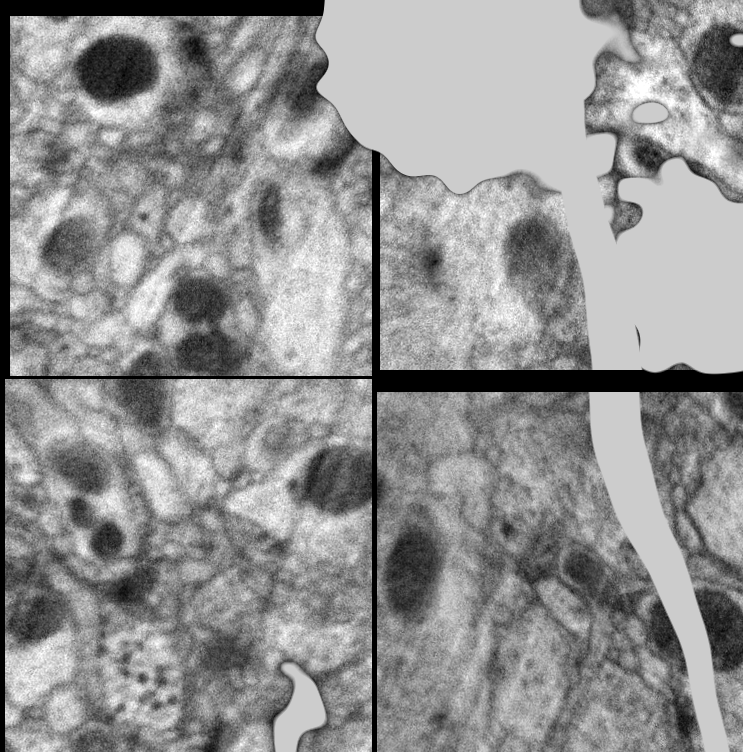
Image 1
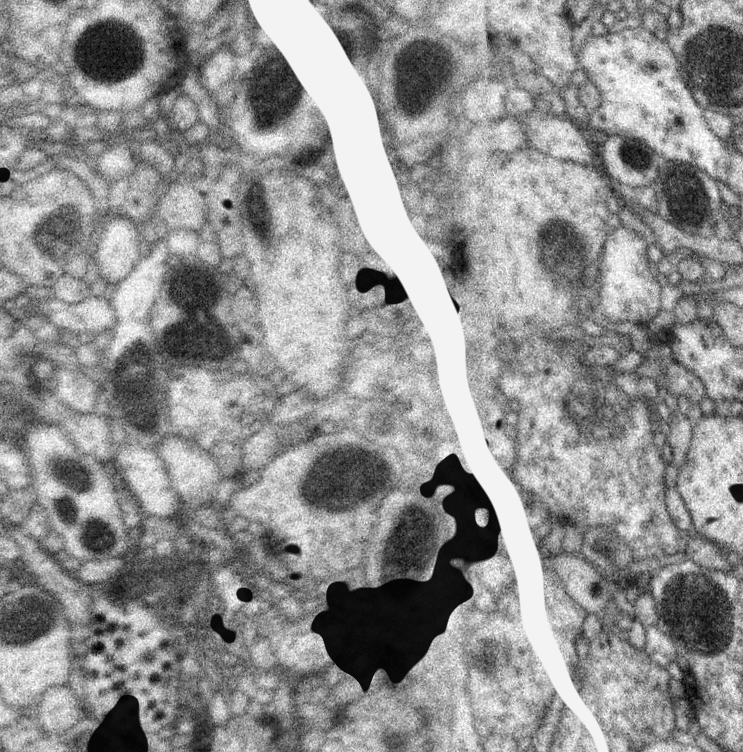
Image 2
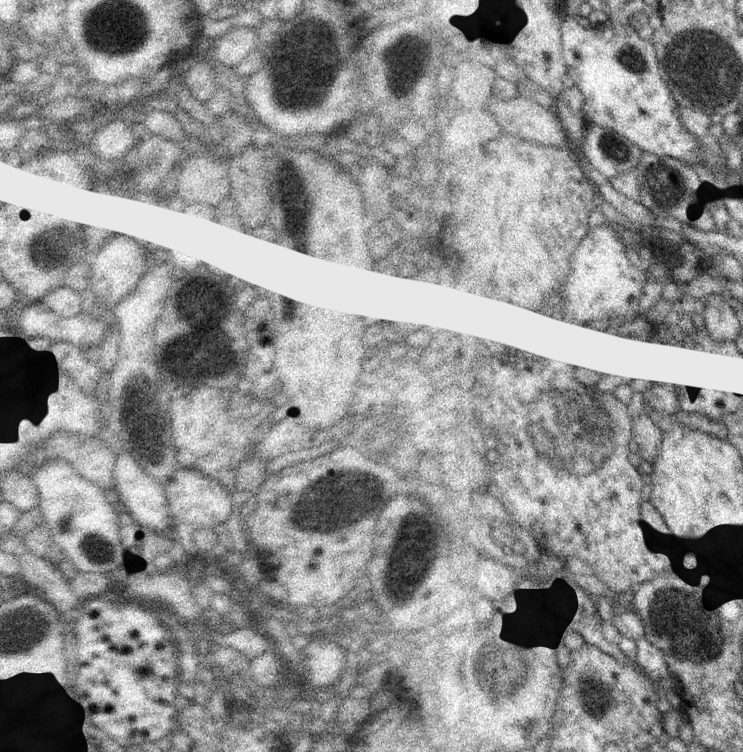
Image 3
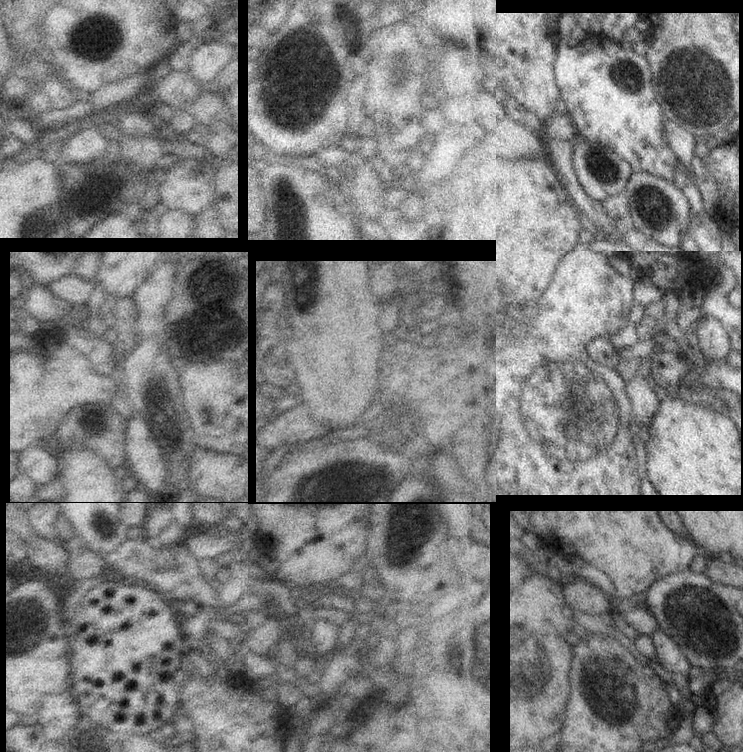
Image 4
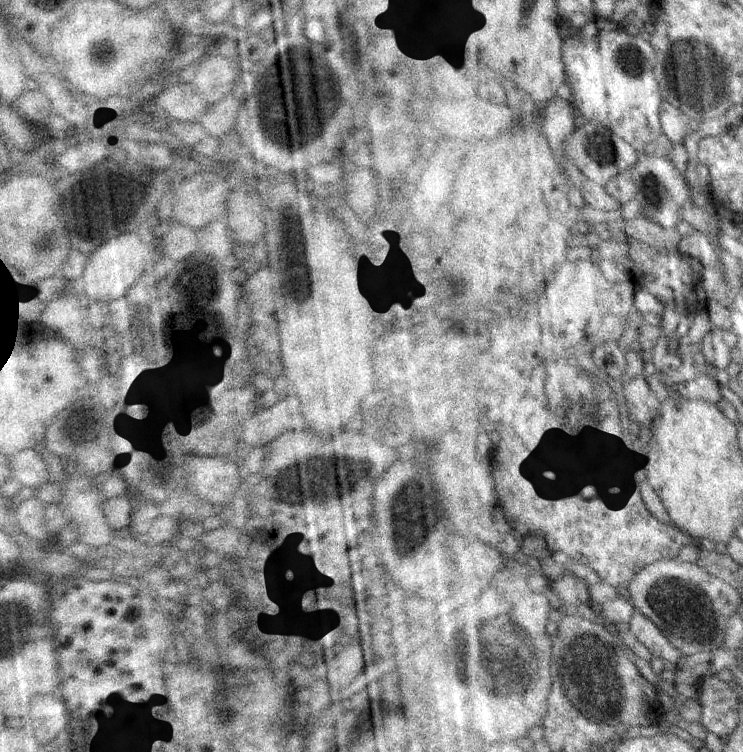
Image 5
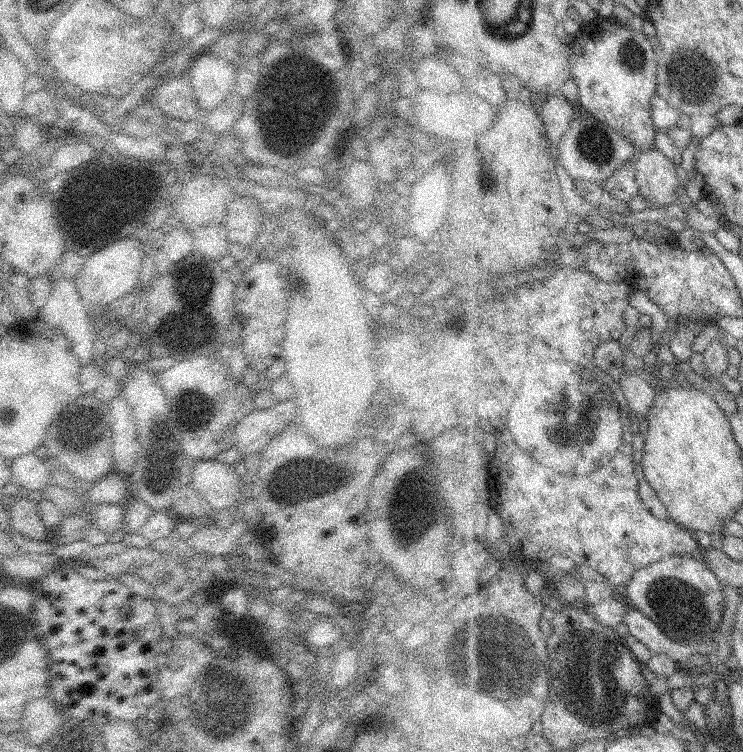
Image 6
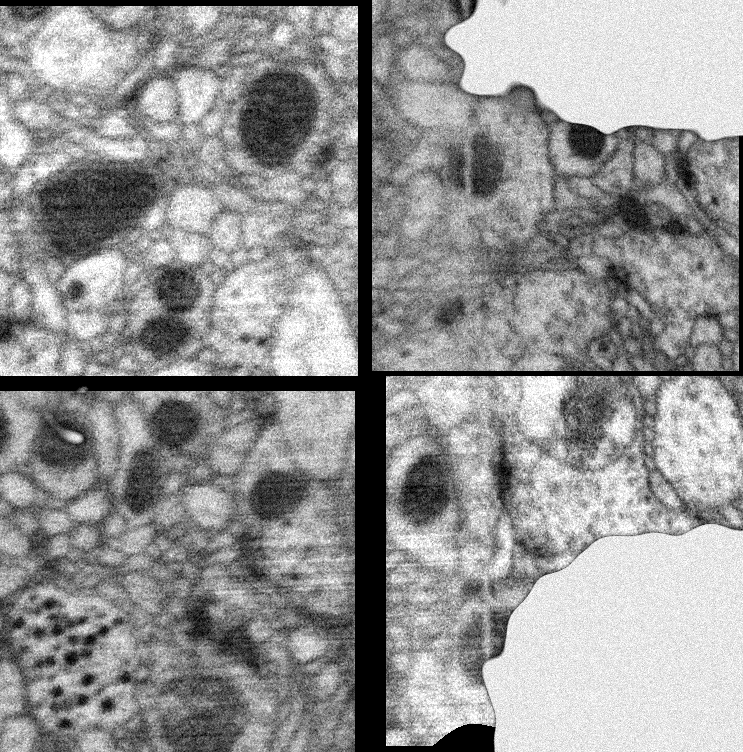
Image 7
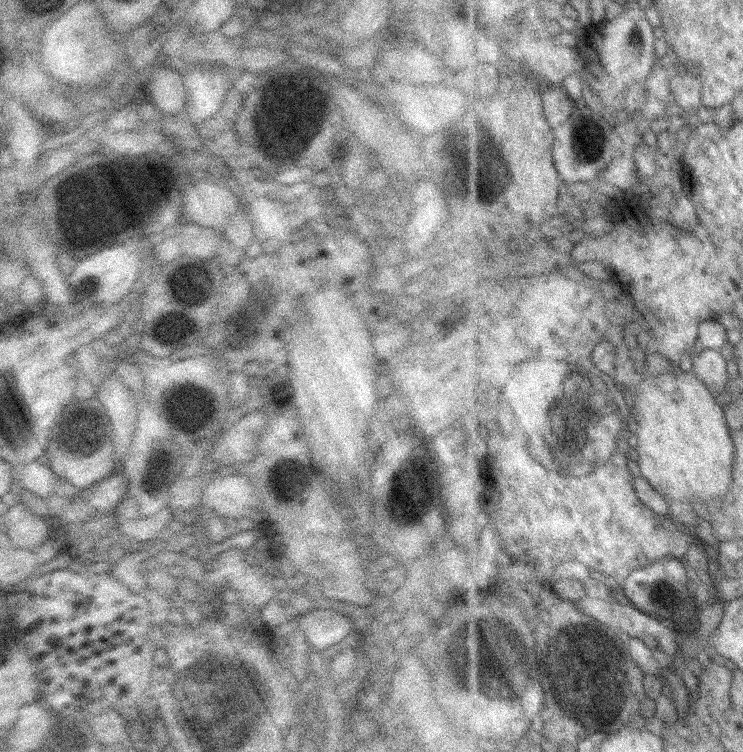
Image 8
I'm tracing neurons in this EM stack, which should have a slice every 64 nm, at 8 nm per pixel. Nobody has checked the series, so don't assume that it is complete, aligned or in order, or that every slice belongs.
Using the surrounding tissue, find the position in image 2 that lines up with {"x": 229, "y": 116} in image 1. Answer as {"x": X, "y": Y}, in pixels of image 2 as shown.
{"x": 210, "y": 106}

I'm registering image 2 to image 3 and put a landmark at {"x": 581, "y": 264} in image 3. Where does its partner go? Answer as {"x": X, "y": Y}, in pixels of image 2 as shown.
{"x": 594, "y": 274}

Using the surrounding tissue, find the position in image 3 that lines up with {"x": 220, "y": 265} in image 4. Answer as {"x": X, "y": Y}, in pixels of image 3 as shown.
{"x": 206, "y": 284}

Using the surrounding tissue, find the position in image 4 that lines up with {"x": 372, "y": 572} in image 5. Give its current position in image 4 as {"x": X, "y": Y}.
{"x": 366, "y": 574}

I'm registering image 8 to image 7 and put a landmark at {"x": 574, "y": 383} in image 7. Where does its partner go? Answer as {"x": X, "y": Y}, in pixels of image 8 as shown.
{"x": 560, "y": 390}

